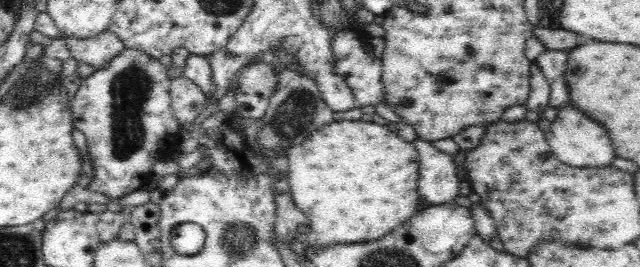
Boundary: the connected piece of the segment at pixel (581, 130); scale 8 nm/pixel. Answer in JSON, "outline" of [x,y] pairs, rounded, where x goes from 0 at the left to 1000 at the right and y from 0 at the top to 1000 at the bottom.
{"outline":[[[891,378],[870,412],[869,434],[858,491],[852,498],[856,551],[869,596],[902,629],[944,625],[959,603],[959,558],[953,551],[956,536],[941,468],[919,446],[906,412],[897,408]]]}

